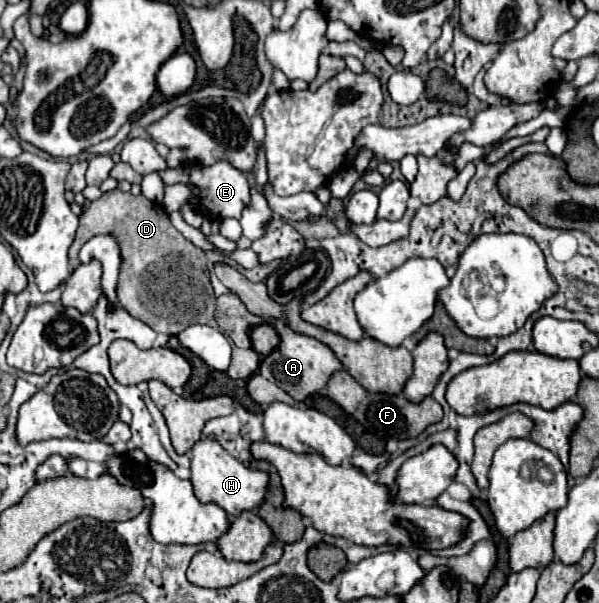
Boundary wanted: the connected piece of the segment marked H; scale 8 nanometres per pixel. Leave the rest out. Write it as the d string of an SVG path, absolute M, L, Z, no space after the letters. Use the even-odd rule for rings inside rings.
M199 439L191 449L191 483L201 503L215 503L223 507L231 517L237 517L243 511L255 511L261 507L267 495L269 475L245 467L241 461L231 457L217 441Z

